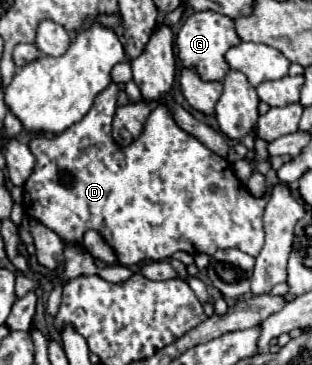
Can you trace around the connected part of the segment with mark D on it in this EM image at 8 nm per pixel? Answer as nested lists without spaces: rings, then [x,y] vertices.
[[[111,83],[97,95],[95,105],[83,121],[71,125],[67,131],[51,139],[39,135],[29,141],[29,149],[37,163],[23,185],[25,215],[41,221],[63,241],[81,241],[87,229],[99,231],[115,251],[117,263],[125,267],[143,261],[165,261],[177,251],[213,255],[217,249],[235,247],[255,257],[263,245],[263,211],[267,199],[253,197],[235,177],[231,163],[209,151],[193,135],[185,133],[173,121],[165,105],[159,105],[149,115],[143,133],[129,143],[127,149],[117,145],[111,131],[111,121],[117,109],[117,91],[117,85]]]

